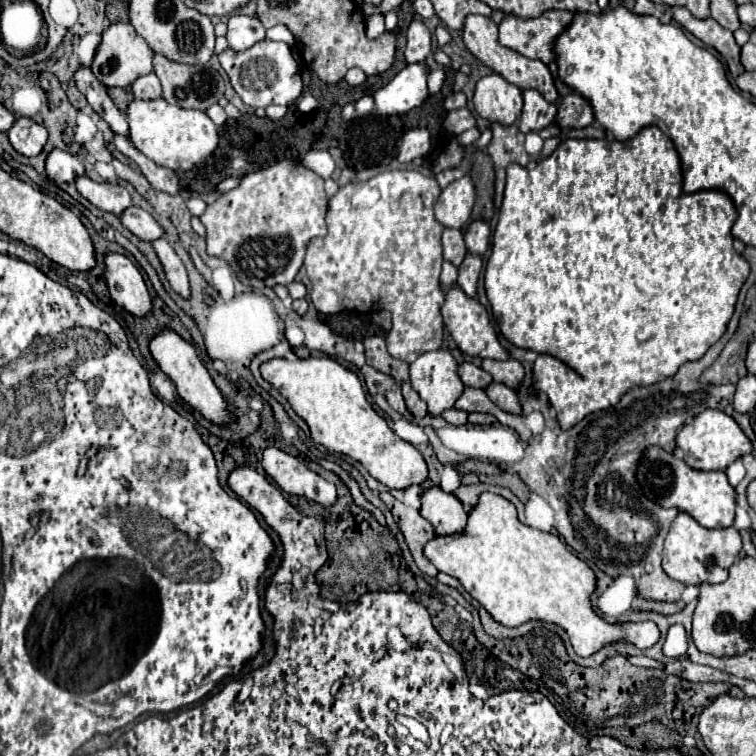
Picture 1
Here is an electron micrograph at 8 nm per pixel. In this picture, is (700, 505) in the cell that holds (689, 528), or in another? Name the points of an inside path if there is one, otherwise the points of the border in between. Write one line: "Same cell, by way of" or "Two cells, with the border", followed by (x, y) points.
Two cells, with the border (680, 512), (689, 513), (699, 525), (707, 527), (707, 529), (724, 529), (733, 526)

